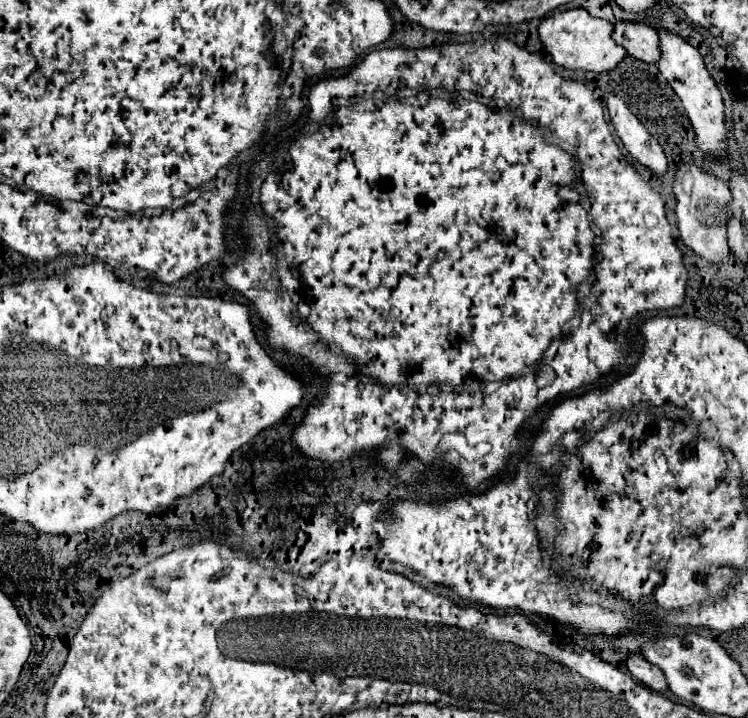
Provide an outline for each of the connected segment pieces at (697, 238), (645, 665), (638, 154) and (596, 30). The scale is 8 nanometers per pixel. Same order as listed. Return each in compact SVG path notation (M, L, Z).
M688 161L682 163L676 171L676 181L672 187L672 193L676 195L676 217L678 217L678 229L682 241L700 257L712 263L722 263L722 259L728 253L726 243L726 219L730 211L726 209L726 203L730 201L730 189L724 181L720 181L712 171L698 167L696 163Z
M640 653L630 655L630 657L626 659L626 667L628 667L628 671L632 673L632 677L638 679L640 683L644 683L646 687L650 687L650 689L654 689L654 691L660 691L660 693L668 691L666 679L664 679L664 675L660 673L660 669L658 669L656 665L648 663Z
M608 93L604 103L608 107L614 131L622 139L624 147L652 173L666 173L668 161L658 139L636 119L636 115L626 107L626 103L618 95Z
M566 9L544 17L538 27L540 41L544 49L552 55L556 65L566 69L584 69L584 71L610 71L624 59L626 51L612 39L612 23L606 19L592 17L586 9Z

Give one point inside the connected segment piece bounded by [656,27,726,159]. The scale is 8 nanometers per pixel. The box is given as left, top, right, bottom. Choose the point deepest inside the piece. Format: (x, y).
(680, 64)

